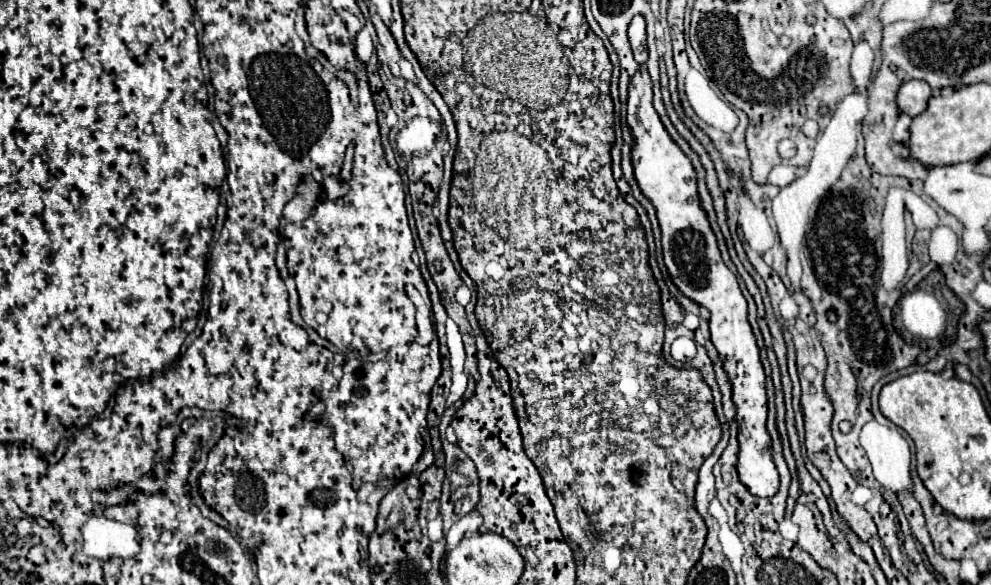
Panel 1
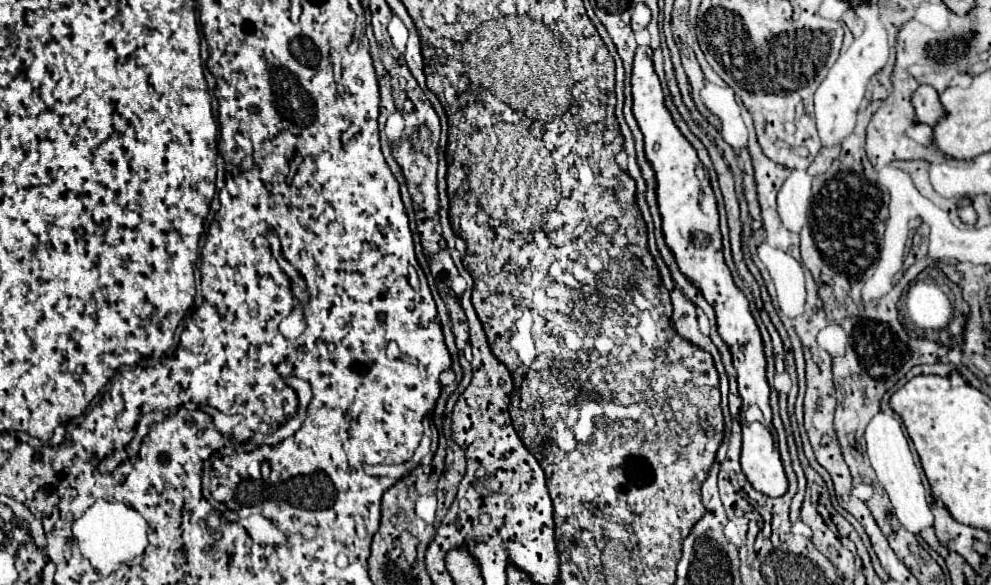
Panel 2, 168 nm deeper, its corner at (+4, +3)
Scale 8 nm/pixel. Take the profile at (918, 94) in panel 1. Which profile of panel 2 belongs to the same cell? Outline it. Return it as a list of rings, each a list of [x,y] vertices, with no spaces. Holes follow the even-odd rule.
[[[920,85],[912,93],[912,107],[914,107],[916,119],[930,127],[942,117],[942,105],[938,101],[938,93],[930,85]]]

